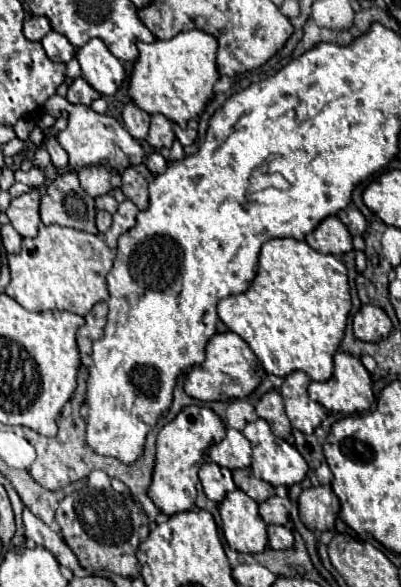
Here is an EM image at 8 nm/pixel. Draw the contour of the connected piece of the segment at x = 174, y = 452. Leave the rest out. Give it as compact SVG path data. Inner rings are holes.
M188 405L176 415L174 421L170 421L160 429L156 441L156 463L148 497L166 517L190 511L194 507L198 469L206 463L208 449L218 441L222 441L224 435L226 429L224 423L218 419L218 415L212 409L198 405Z

